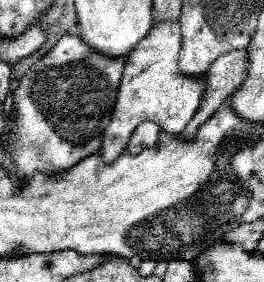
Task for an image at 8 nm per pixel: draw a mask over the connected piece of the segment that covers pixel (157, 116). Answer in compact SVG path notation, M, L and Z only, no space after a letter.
M158 23L150 29L146 39L142 39L142 43L138 43L134 51L128 55L122 83L118 89L118 99L112 111L112 121L102 137L100 155L104 163L112 163L124 153L132 131L140 123L154 121L160 125L164 133L178 137L192 119L194 111L198 109L198 99L202 99L202 87L206 83L204 77L190 79L180 75L178 69L180 39L182 39L180 23Z

